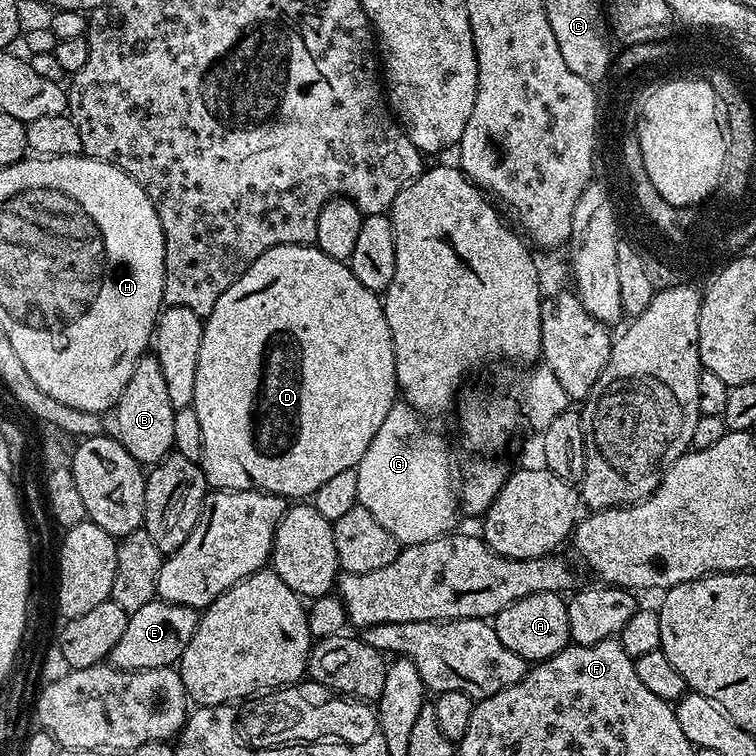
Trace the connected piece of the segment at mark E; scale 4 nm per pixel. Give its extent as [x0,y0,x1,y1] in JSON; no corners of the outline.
[111,600,198,670]

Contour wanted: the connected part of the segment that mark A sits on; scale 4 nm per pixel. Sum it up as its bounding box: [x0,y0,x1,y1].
[494,592,570,662]

